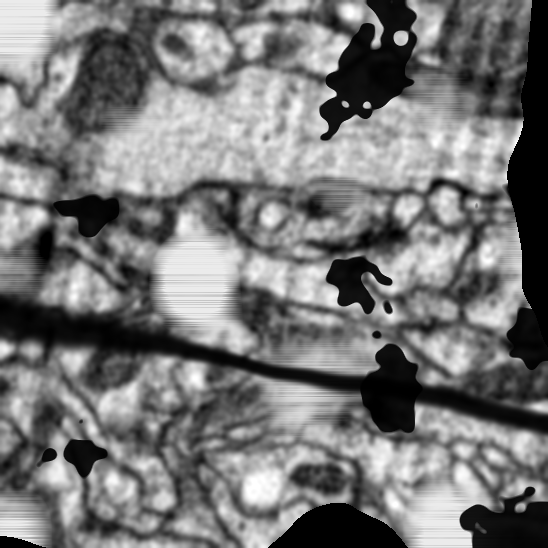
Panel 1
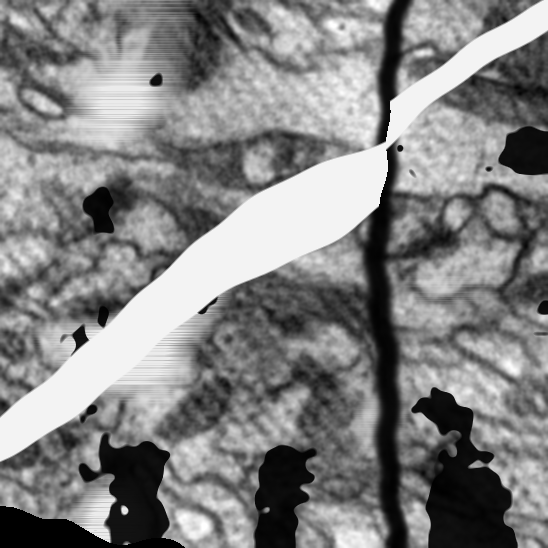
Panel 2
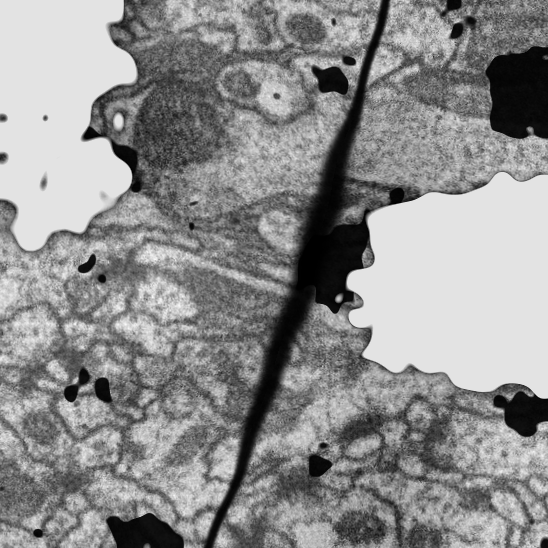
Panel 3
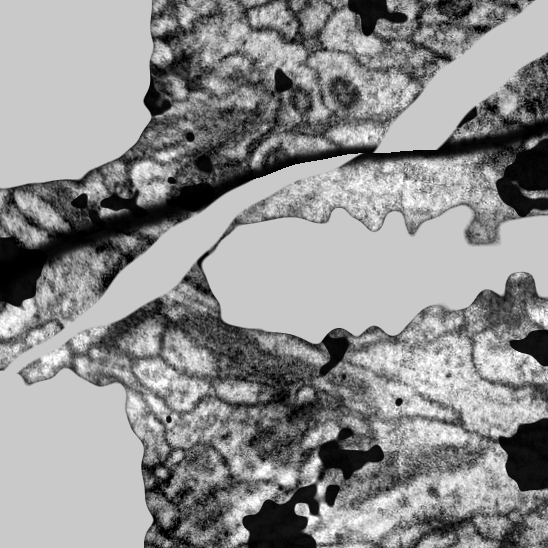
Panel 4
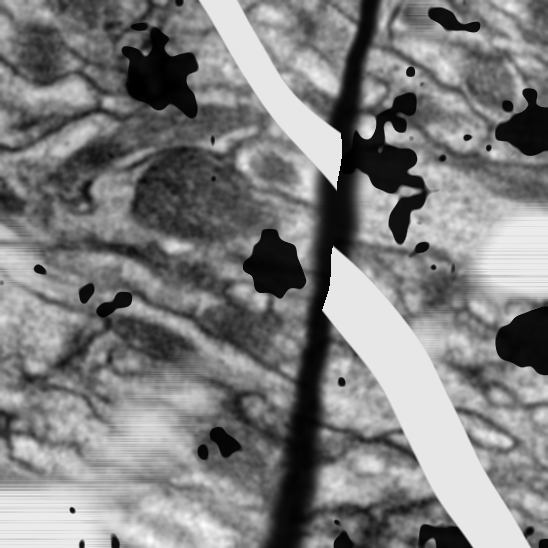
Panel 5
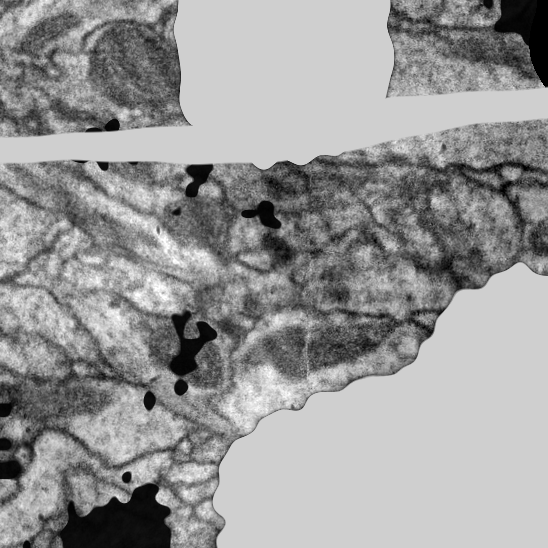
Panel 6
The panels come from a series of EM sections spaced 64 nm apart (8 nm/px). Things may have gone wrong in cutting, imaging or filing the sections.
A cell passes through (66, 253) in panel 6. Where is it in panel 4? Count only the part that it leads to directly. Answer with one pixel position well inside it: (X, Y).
(145, 340)

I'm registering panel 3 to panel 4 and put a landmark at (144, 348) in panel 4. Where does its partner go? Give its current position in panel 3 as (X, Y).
(120, 303)

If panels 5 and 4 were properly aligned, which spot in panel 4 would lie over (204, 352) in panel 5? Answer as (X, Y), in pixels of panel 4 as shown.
(259, 343)

